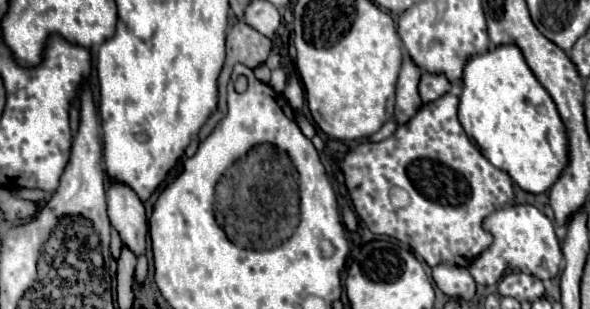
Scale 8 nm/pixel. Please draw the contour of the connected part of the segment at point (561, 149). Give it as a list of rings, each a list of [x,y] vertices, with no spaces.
[[[497,45],[491,47],[487,53],[469,57],[461,79],[459,121],[467,135],[477,143],[481,153],[495,167],[507,171],[511,179],[529,193],[543,193],[545,189],[549,189],[567,165],[567,137],[563,121],[551,95],[537,81],[517,45]]]

